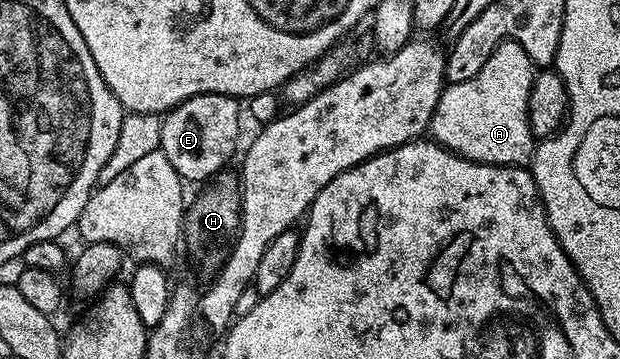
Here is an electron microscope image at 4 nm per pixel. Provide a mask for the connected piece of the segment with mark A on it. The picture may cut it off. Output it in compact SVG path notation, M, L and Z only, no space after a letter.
M511 39L499 42L480 72L469 80L444 87L431 117L429 132L432 139L470 162L489 163L491 166L528 165L537 145L528 120L530 90L536 75L535 63L519 44Z

